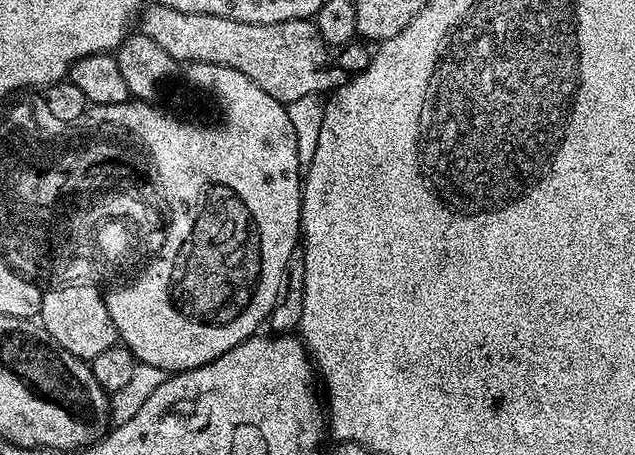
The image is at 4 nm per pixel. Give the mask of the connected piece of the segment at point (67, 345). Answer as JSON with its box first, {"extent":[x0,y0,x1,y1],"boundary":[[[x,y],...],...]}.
{"extent":[38,283,117,361],"boundary":[[[86,283],[72,287],[52,286],[43,291],[43,300],[38,318],[41,326],[73,357],[89,361],[117,341],[113,317],[109,317],[107,300],[98,286]]]}

